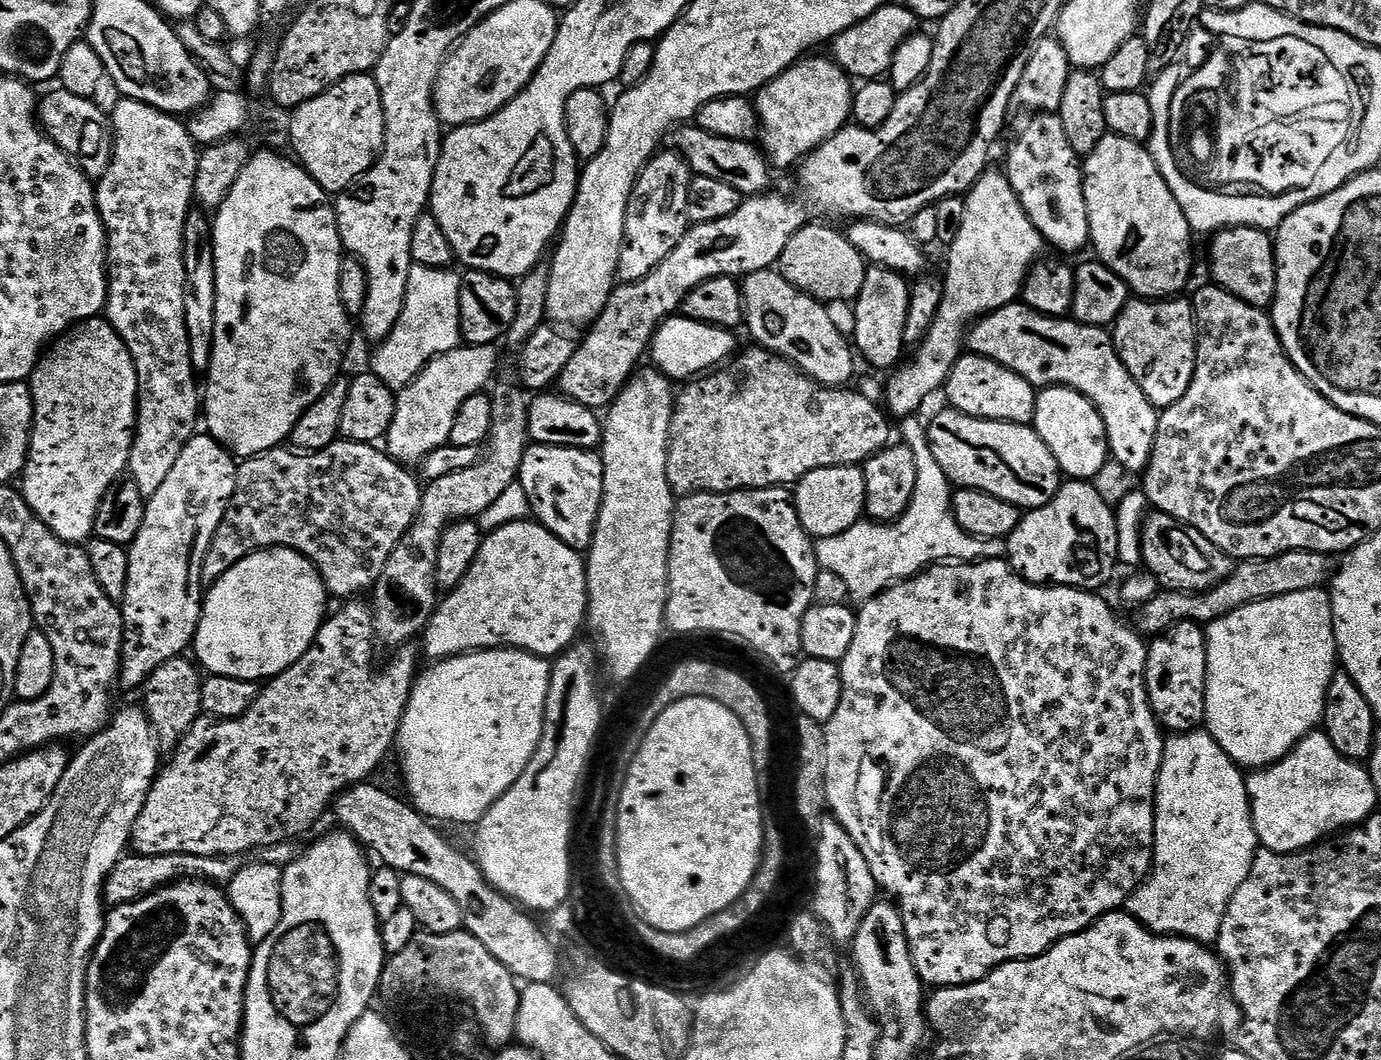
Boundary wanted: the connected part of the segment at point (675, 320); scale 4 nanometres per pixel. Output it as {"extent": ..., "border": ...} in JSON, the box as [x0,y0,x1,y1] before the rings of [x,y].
{"extent":[650,314,738,382],"border":[[[683,314],[664,321],[656,330],[650,345],[650,360],[659,371],[673,382],[688,382],[717,366],[723,365],[737,351],[738,345],[731,331],[715,328],[712,324],[699,324]]]}

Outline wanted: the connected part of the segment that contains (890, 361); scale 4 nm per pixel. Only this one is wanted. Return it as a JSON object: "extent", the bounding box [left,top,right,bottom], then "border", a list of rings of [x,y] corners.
{"extent":[851,267,910,370],"border":[[[869,267],[866,282],[862,282],[862,290],[854,301],[856,325],[851,332],[855,351],[861,361],[864,359],[872,368],[888,368],[887,370],[895,369],[901,363],[900,355],[906,351],[904,331],[909,306],[910,284],[901,273],[894,268]]]}

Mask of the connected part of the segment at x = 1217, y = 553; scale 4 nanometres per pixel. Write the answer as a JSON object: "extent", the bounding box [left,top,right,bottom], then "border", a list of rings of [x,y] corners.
{"extent":[1140,511,1234,592],"border":[[[1149,511],[1143,519],[1140,536],[1143,567],[1154,573],[1167,591],[1205,592],[1230,578],[1234,567],[1233,557],[1214,546],[1206,534],[1183,524],[1181,520],[1175,520],[1170,514]]]}

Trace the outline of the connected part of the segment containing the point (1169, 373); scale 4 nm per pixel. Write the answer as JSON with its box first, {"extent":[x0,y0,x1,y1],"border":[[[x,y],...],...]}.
{"extent":[1110,299,1196,410],"border":[[[1129,299],[1128,305],[1117,318],[1110,335],[1126,370],[1130,370],[1130,378],[1134,378],[1138,386],[1142,386],[1142,394],[1150,398],[1150,402],[1157,410],[1174,406],[1174,402],[1178,402],[1178,398],[1182,398],[1182,394],[1190,390],[1190,382],[1194,378],[1194,366],[1196,365],[1196,312],[1192,309],[1191,299]]]}

